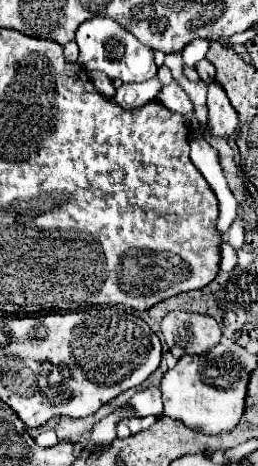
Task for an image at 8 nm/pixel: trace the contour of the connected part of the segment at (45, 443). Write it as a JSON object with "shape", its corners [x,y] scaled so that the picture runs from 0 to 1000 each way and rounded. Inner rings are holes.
{"shape":[[[190,923],[190,927],[159,927],[159,931],[136,940],[136,948],[143,948],[159,961],[198,961],[198,957],[229,953],[221,931],[213,931],[205,923]]]}

